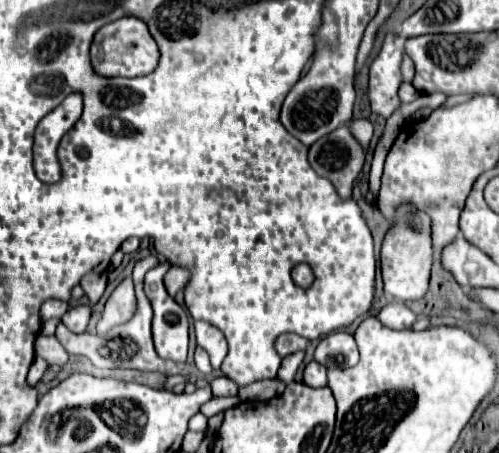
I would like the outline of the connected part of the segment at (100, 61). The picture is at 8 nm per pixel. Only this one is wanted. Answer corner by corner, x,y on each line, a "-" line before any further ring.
129,16
129,18
105,24
95,34
91,44
91,62
95,72
99,72
101,76
127,76
127,78
145,76
151,70
155,70
159,62
159,48
151,38
147,26
141,20

